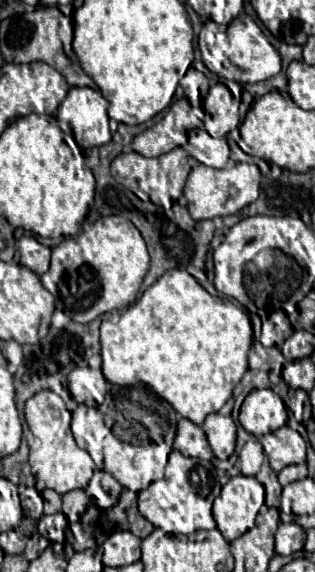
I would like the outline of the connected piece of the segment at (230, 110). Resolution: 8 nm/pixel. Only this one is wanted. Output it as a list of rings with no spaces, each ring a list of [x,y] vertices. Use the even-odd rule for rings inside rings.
[[[230,82],[230,88],[223,83],[217,83],[210,88],[203,100],[205,130],[212,137],[223,137],[239,127],[241,119],[239,107],[242,98],[242,85]]]

